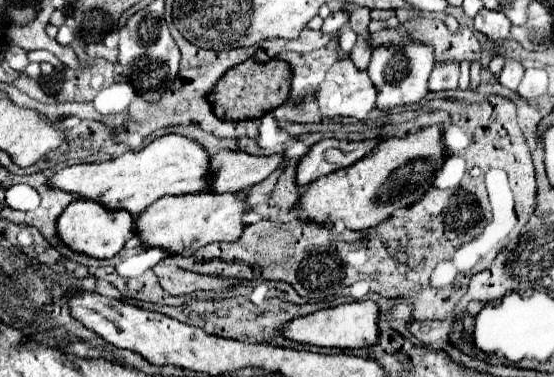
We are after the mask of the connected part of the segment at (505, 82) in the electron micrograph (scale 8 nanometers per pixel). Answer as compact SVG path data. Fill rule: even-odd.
M507 59L507 61L505 61L505 67L503 67L501 75L499 75L499 83L501 83L503 87L511 89L511 91L517 91L519 83L521 83L521 79L523 79L523 71L525 71L525 69L523 69L523 65L521 65L519 61Z

